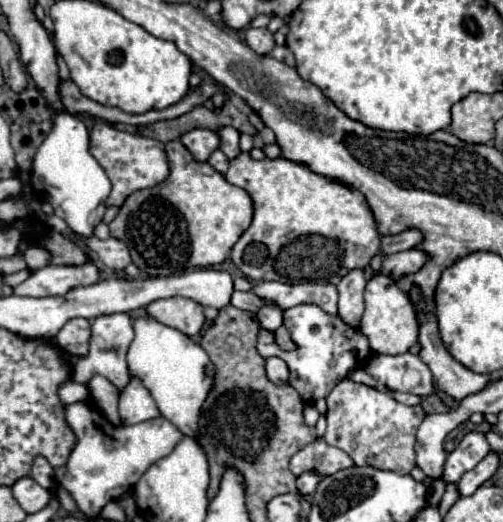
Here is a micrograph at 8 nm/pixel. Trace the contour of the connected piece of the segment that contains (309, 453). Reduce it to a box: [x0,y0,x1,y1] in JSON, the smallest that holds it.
[289,437,353,477]

